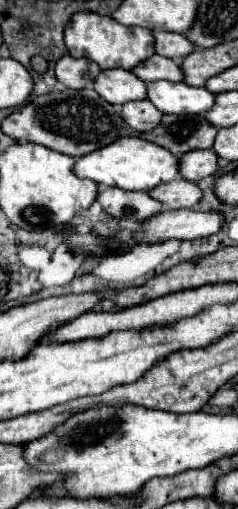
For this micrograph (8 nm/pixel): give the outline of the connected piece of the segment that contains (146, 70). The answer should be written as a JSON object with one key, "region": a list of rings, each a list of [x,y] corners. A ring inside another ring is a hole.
{"region":[[[158,54],[150,56],[148,60],[140,62],[138,66],[134,66],[130,70],[132,74],[136,74],[138,78],[142,78],[144,82],[152,82],[152,80],[170,80],[170,82],[180,82],[182,80],[182,70],[180,64],[170,60],[170,58],[162,58]]]}

